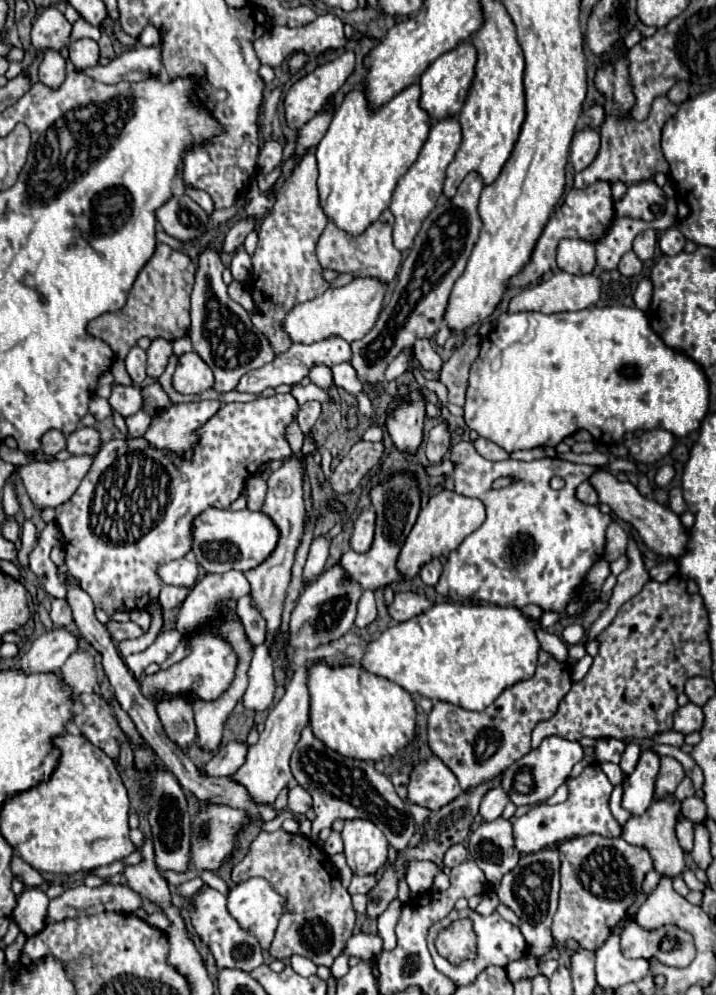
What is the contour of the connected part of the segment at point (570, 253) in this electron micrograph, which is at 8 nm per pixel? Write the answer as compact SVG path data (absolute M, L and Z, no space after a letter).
M561 240L557 266L569 274L591 274L595 270L595 244L585 240Z

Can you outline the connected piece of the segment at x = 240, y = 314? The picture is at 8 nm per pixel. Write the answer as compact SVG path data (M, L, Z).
M207 246L199 254L195 286L191 292L191 328L189 328L193 350L211 366L215 374L217 394L231 392L243 374L247 374L251 368L261 368L263 364L275 358L267 338L251 324L247 310L229 298L227 286L221 278L223 268L225 266L215 248Z

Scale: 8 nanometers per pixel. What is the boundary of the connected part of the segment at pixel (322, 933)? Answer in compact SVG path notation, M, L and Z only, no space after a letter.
M283 830L259 832L245 858L233 866L231 880L241 884L255 876L265 878L285 900L285 912L279 920L269 954L283 962L299 954L313 960L317 966L329 968L353 934L355 910L323 846L303 834L289 834Z

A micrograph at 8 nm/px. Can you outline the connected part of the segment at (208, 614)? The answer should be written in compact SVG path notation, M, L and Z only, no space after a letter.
M230 570L223 574L205 574L205 578L193 586L189 596L181 604L175 628L181 634L197 630L199 626L207 624L211 618L217 616L215 604L219 600L229 600L229 598L239 600L249 590L251 588L243 572Z

